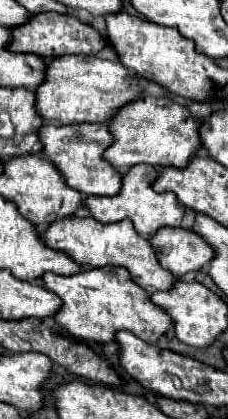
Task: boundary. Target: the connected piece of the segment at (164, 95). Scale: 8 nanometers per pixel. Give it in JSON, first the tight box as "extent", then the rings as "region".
{"extent":[103,76,201,172],"region":[[[139,76],[136,77],[140,79],[140,84],[144,87],[143,96],[142,98],[137,98],[137,100],[133,100],[133,102],[129,102],[129,104],[125,104],[125,106],[121,106],[121,108],[117,108],[117,112],[115,112],[115,114],[113,114],[113,116],[111,116],[109,120],[107,120],[107,130],[109,130],[109,134],[113,136],[113,142],[111,142],[111,144],[109,144],[107,148],[105,148],[105,152],[103,152],[103,158],[105,158],[105,160],[107,160],[107,162],[109,162],[109,164],[111,164],[111,166],[113,166],[115,170],[117,170],[117,172],[125,172],[125,170],[127,170],[129,166],[133,166],[133,164],[141,164],[141,162],[145,162],[145,164],[151,164],[151,166],[179,166],[179,168],[181,168],[181,166],[187,166],[187,162],[189,162],[191,154],[195,156],[195,154],[197,154],[197,150],[199,150],[199,146],[201,146],[201,140],[199,140],[199,132],[197,132],[197,130],[199,130],[199,126],[201,126],[201,120],[195,120],[195,118],[191,116],[189,108],[187,108],[187,106],[185,106],[183,102],[181,102],[181,98],[177,98],[177,96],[170,96],[169,93],[163,87],[159,86],[158,84],[155,84],[155,82],[151,82],[149,80],[143,80],[143,78],[139,78]]]}

